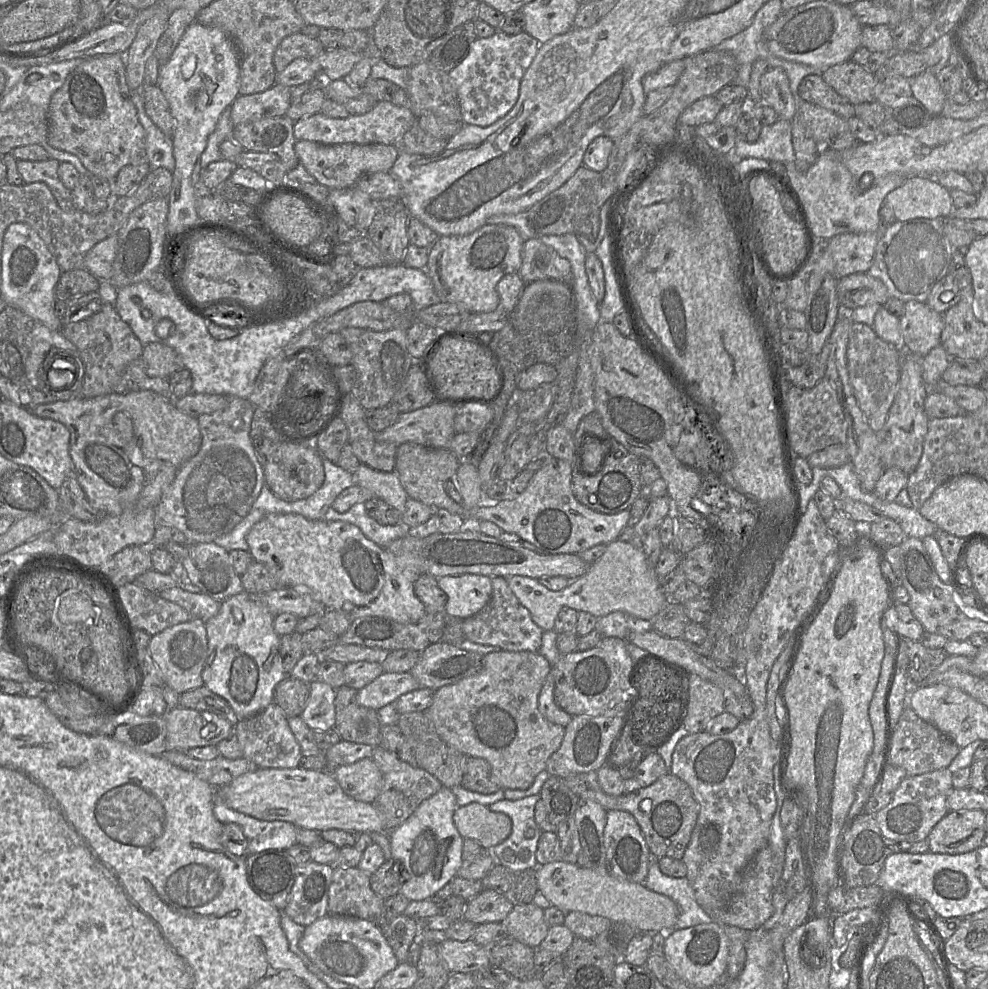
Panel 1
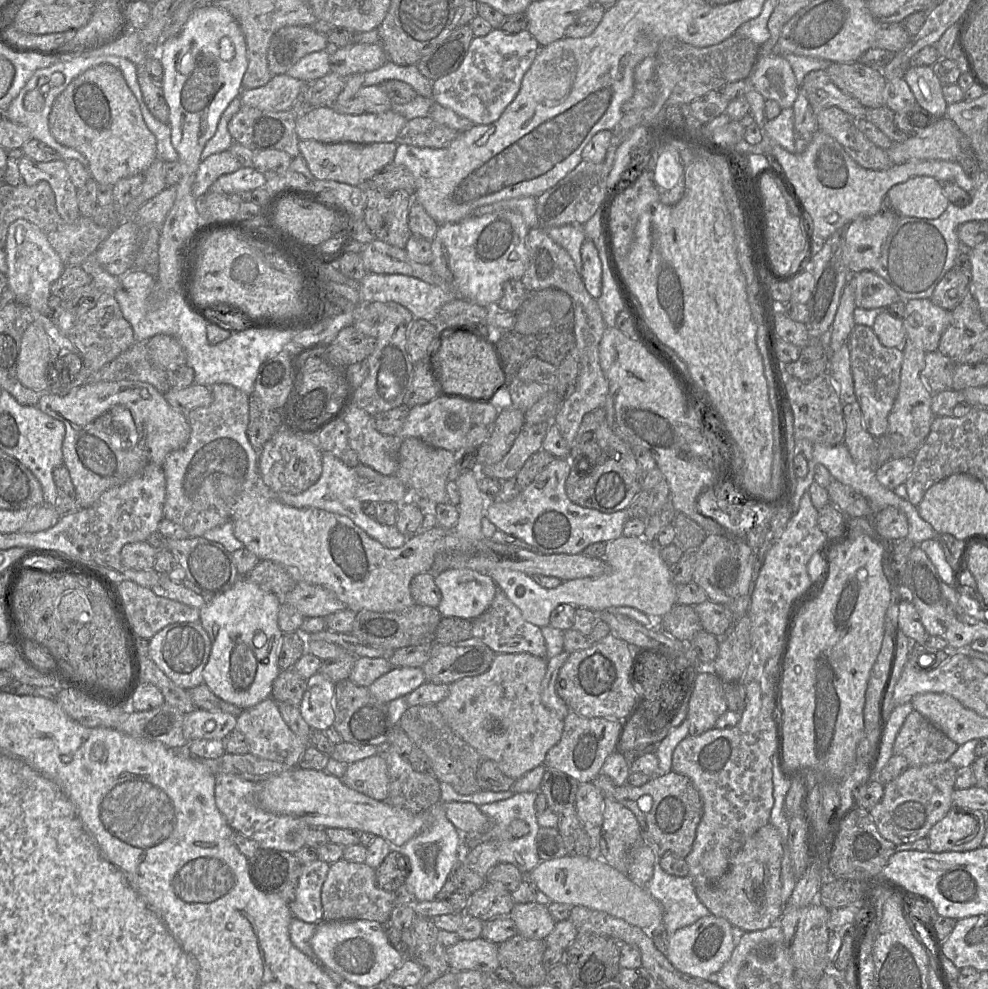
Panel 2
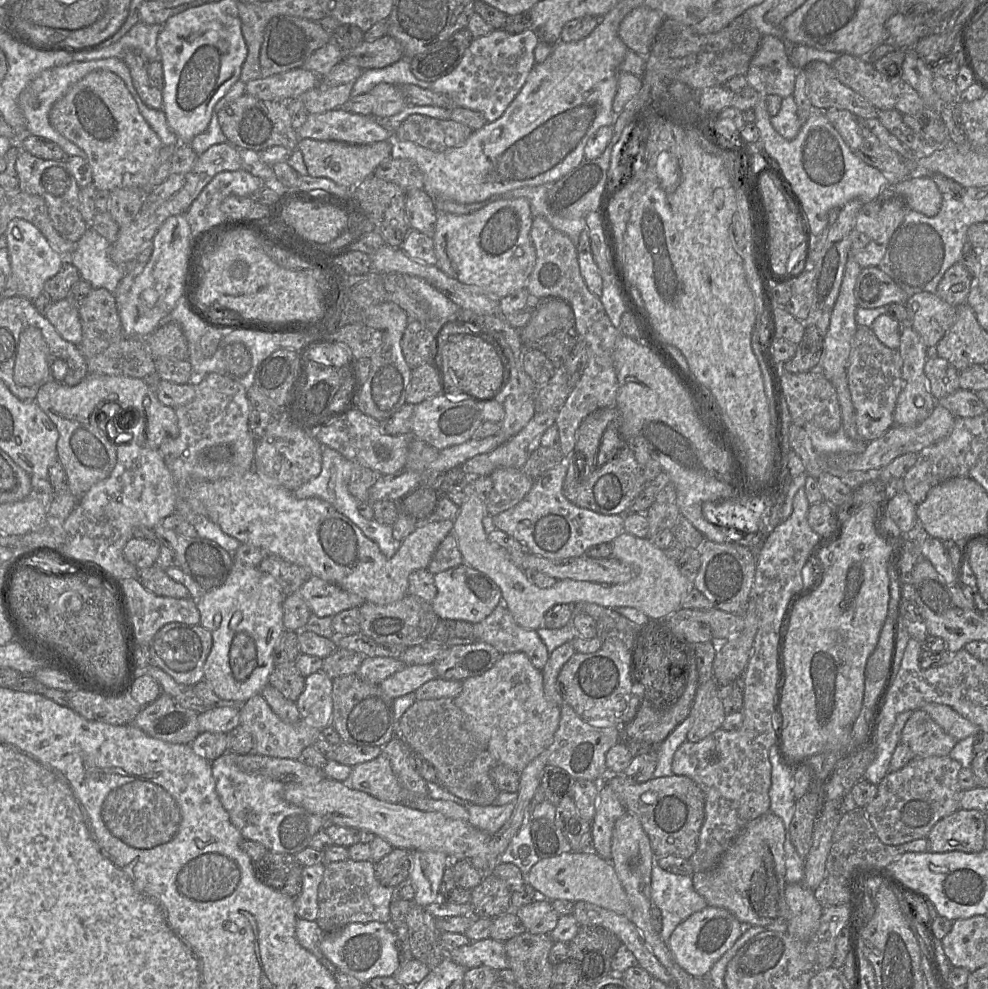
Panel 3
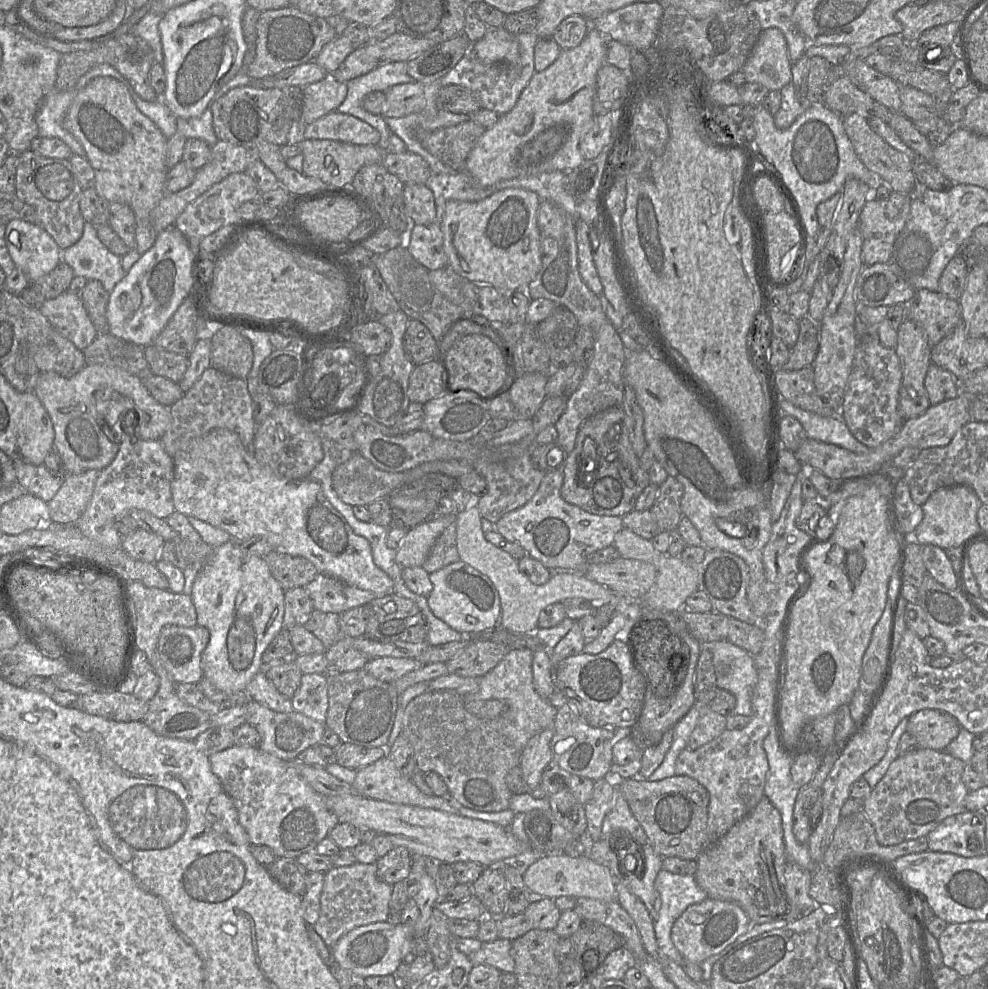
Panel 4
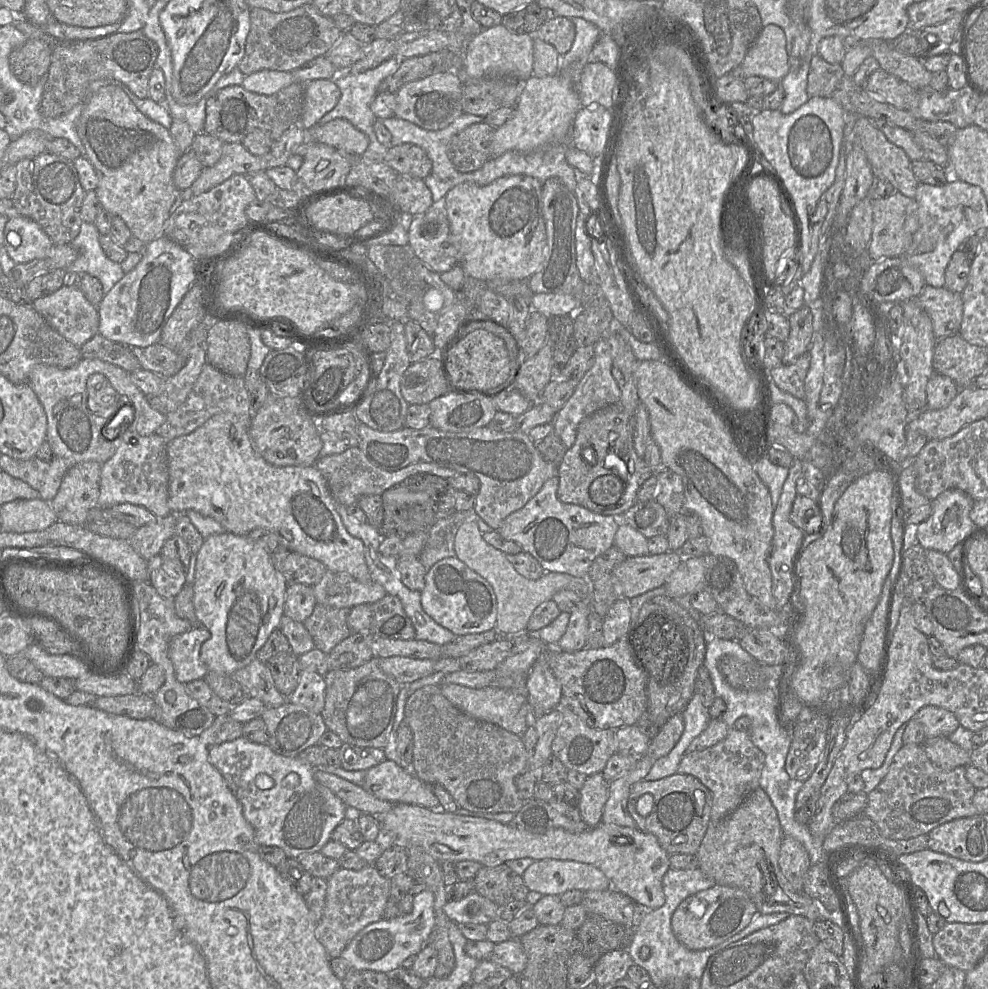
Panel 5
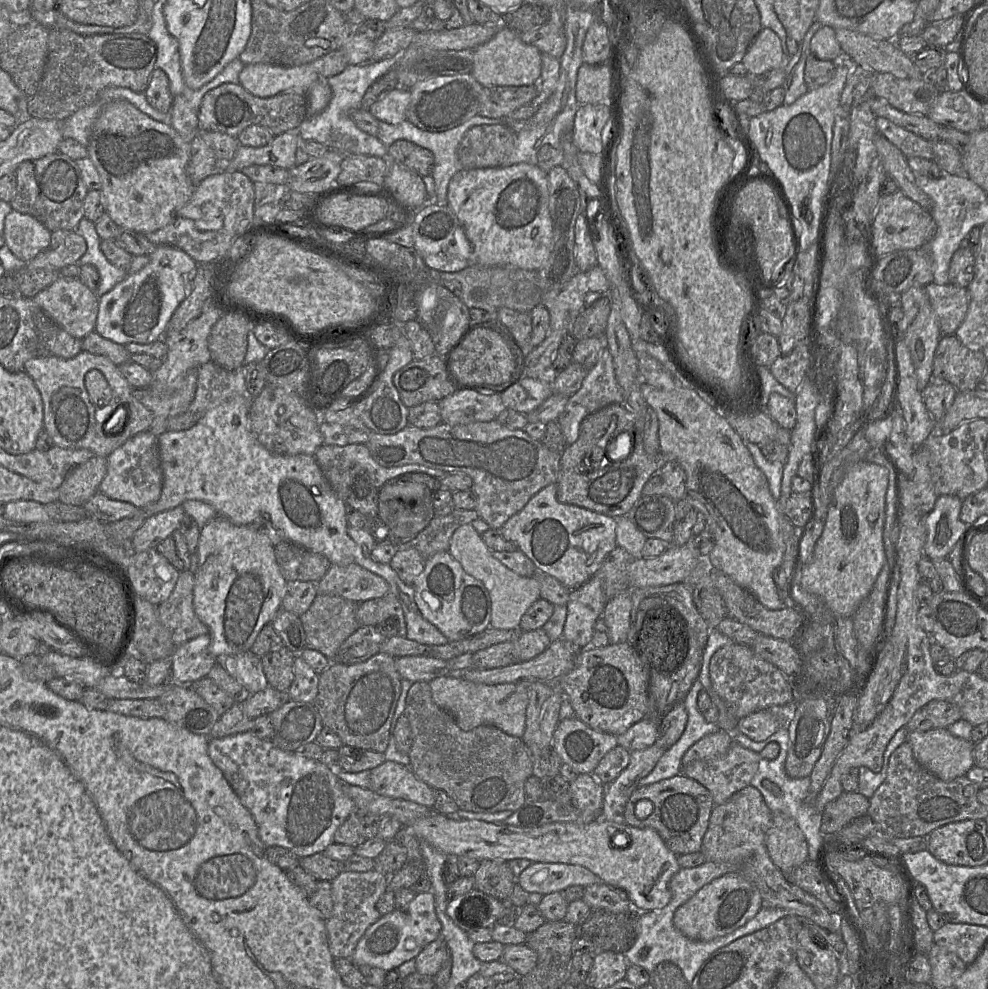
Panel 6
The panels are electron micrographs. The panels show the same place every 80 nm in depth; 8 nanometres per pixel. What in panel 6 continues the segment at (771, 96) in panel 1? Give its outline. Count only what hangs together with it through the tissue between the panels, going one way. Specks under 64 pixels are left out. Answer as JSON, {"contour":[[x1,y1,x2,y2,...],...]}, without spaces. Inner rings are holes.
{"contour":[[762,28,741,62,749,74,760,75,770,70,785,68,789,60,789,52,783,52,779,36,769,28]]}

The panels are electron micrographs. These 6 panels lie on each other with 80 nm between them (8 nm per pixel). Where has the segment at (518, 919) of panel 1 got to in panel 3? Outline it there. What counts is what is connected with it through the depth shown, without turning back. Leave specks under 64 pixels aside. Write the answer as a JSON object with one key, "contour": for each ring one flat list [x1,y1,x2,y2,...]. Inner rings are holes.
{"contour":[[549,900,533,901,512,911,519,917,526,931,532,934,550,934,560,917]]}

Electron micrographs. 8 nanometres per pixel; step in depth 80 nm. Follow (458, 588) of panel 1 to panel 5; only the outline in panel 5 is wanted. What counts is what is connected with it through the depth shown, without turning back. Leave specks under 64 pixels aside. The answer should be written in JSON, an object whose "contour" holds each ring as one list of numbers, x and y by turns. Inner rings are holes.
{"contour":[[457,557,444,558,426,572,421,606,437,624,456,636,480,634,496,627,497,600,492,586]]}

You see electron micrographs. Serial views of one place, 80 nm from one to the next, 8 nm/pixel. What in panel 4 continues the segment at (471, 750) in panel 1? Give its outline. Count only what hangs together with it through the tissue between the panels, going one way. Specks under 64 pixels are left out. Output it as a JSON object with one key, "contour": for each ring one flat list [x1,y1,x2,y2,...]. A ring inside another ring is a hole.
{"contour":[[528,648,511,649,488,673,480,678,477,694,480,699,504,700,507,710,498,718,488,721,490,726,508,737,518,750,523,750,528,741,545,729,554,726,557,708,543,699,533,684,533,651]]}

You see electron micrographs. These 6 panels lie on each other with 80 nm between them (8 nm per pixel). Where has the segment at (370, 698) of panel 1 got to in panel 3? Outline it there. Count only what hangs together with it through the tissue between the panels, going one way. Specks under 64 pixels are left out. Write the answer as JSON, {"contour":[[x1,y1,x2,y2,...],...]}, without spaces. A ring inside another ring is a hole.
{"contour":[[412,665,405,666,401,671,396,672,383,680,378,686,392,699,415,692,424,683,437,677,433,665]]}

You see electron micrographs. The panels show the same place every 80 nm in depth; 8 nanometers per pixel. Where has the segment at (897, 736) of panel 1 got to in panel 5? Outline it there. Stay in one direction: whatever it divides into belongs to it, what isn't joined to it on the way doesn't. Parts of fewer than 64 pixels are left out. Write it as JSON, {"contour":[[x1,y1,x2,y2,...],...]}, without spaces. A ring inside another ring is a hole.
{"contour":[[936,706,923,707,914,718,923,726,926,739,948,737,960,726,952,712]]}

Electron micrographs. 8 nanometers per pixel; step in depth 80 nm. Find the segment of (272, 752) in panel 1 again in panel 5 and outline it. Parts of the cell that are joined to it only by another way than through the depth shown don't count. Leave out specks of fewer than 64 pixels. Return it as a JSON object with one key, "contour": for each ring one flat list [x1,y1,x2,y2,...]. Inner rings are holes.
{"contour":[[289,702,266,708,261,715,268,732,268,745,276,753,296,757,306,748,318,745,327,729,321,714]]}

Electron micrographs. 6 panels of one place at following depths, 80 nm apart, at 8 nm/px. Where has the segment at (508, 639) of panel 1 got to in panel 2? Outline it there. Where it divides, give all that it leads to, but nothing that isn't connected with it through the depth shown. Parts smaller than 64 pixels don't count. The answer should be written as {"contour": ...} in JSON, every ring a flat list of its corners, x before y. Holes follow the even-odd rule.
{"contour":[[497,589,490,606,471,622,472,636,481,640,496,654,528,653,535,657,546,657,547,648,541,628,527,622,521,611,507,598,501,589]]}

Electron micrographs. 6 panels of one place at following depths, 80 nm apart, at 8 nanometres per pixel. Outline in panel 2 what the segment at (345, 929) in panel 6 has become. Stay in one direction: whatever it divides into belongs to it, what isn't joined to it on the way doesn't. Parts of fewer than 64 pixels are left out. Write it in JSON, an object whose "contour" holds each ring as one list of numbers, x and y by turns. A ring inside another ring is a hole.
{"contour":[[340,859,330,864,327,878,321,890,323,920,368,920,385,924,394,908,394,892,381,889,376,881,375,869,366,863,354,863]]}

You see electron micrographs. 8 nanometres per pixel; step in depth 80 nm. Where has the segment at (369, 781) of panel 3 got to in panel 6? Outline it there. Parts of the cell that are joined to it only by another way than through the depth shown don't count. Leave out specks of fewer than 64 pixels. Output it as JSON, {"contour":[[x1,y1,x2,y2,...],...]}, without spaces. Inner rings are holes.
{"contour":[[384,761,370,770,370,790,379,795,409,800,429,809,435,803,434,791,418,779,409,766]]}

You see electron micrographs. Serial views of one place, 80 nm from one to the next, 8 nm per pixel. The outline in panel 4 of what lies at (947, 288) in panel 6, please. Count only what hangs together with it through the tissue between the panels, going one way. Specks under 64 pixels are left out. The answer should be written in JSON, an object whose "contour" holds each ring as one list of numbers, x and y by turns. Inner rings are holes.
{"contour":[[916,290,904,307,905,317,922,329,931,347,962,322,959,301,949,299,938,291]]}

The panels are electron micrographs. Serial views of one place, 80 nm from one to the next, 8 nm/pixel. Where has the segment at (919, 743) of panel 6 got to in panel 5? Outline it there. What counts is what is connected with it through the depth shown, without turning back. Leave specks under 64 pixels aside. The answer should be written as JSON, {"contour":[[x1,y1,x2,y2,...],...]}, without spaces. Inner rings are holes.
{"contour":[[948,737,926,739,922,747,931,762,943,770,951,771,970,764,970,753,952,743]]}

